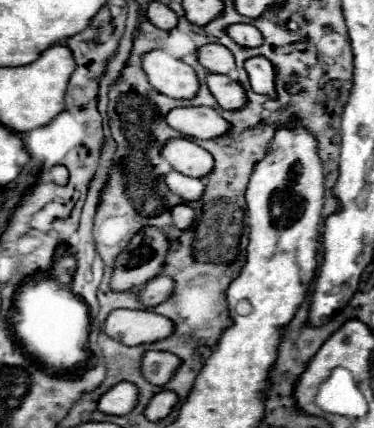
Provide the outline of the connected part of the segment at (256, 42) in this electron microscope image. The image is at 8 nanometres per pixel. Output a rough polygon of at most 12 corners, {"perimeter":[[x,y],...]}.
{"perimeter":[[232,25],[228,35],[242,47],[260,47],[262,33],[254,25]]}

